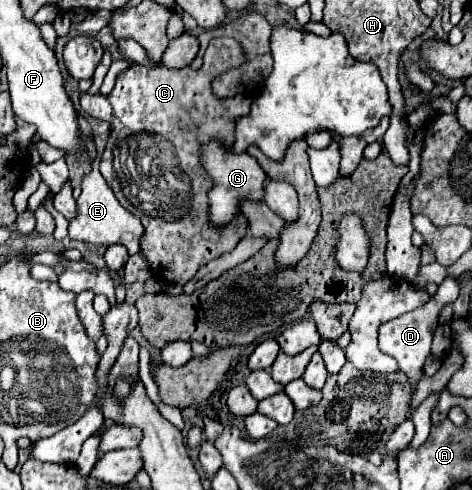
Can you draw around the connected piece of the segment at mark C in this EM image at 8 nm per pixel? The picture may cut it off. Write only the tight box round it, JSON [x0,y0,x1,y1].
[81,38,251,284]

